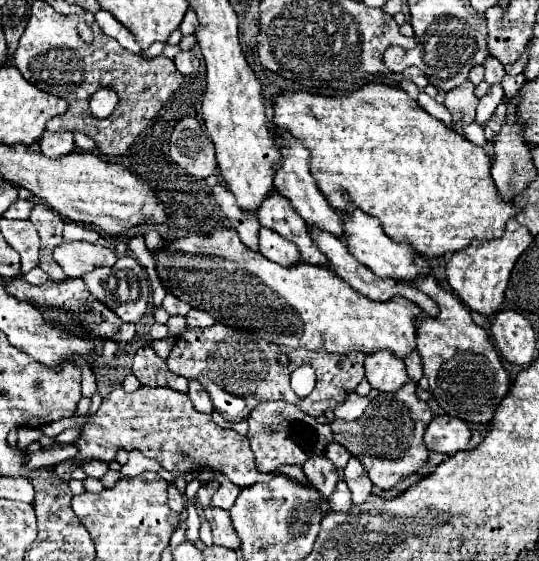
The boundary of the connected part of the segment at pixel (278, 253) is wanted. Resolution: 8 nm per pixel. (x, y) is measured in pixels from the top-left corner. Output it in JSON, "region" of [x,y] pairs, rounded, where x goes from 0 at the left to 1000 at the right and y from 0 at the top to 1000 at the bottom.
{"region":[[[482,405],[482,451],[519,472],[545,472],[557,465],[557,447],[542,437],[542,430],[490,405]]]}

